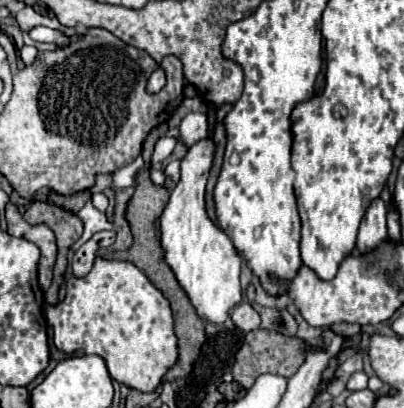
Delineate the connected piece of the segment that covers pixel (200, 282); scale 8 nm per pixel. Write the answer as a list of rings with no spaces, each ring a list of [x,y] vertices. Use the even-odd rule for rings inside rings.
[[[202,139],[192,145],[180,163],[180,181],[170,193],[170,201],[160,215],[160,245],[164,249],[164,261],[176,275],[180,287],[188,295],[200,319],[212,323],[224,323],[230,311],[242,301],[240,265],[232,241],[220,231],[206,215],[206,181],[214,159],[212,139]]]

